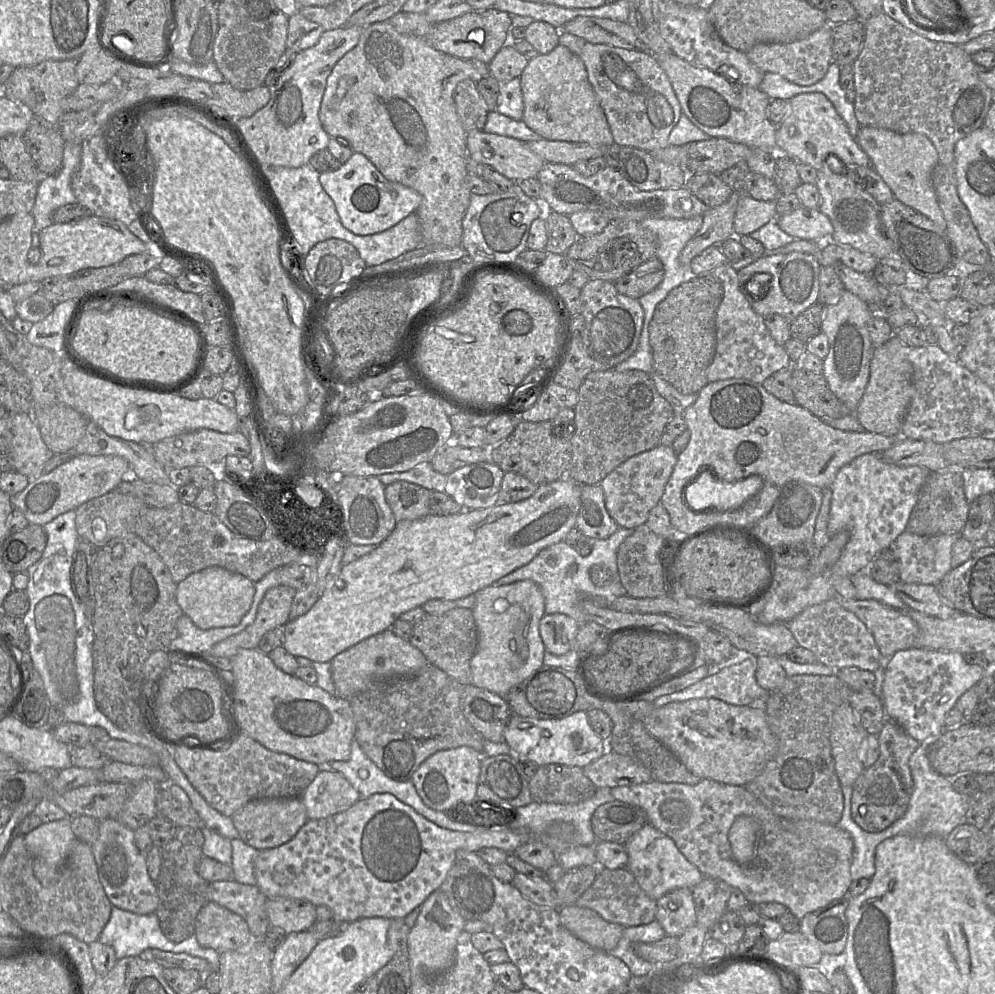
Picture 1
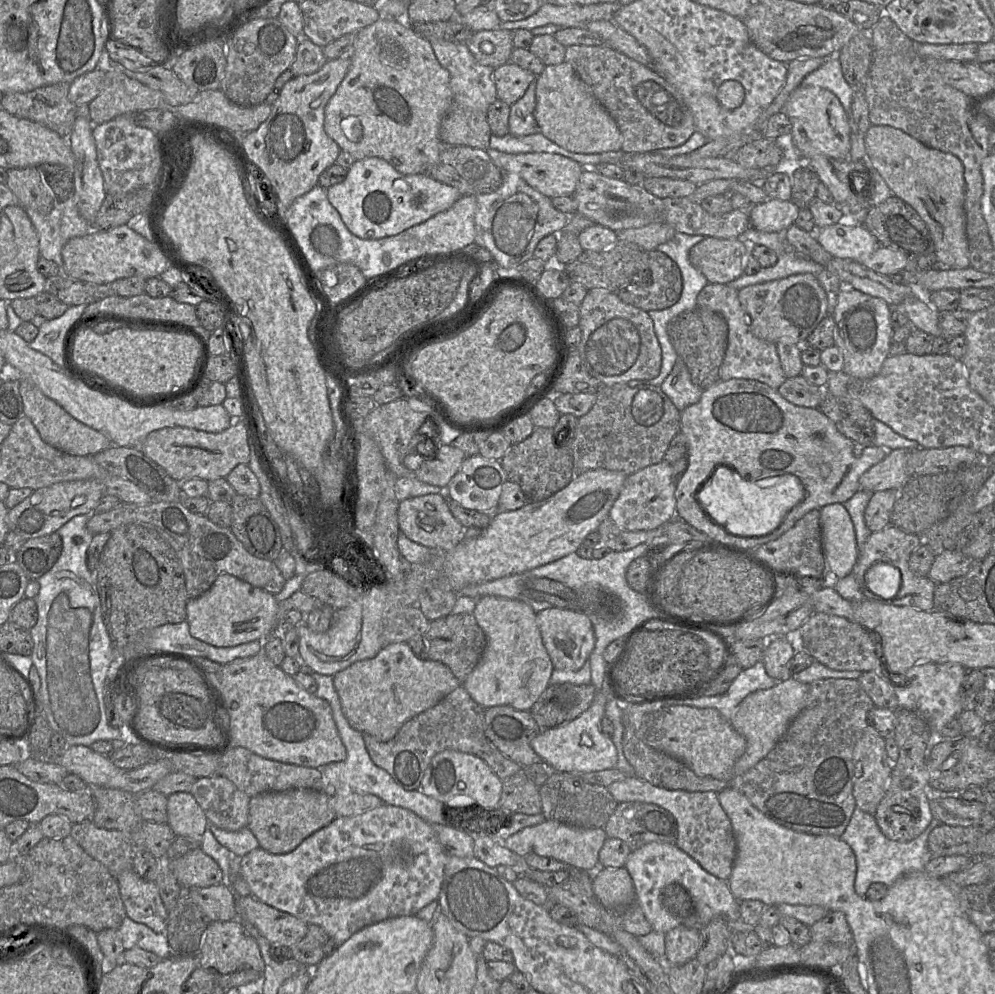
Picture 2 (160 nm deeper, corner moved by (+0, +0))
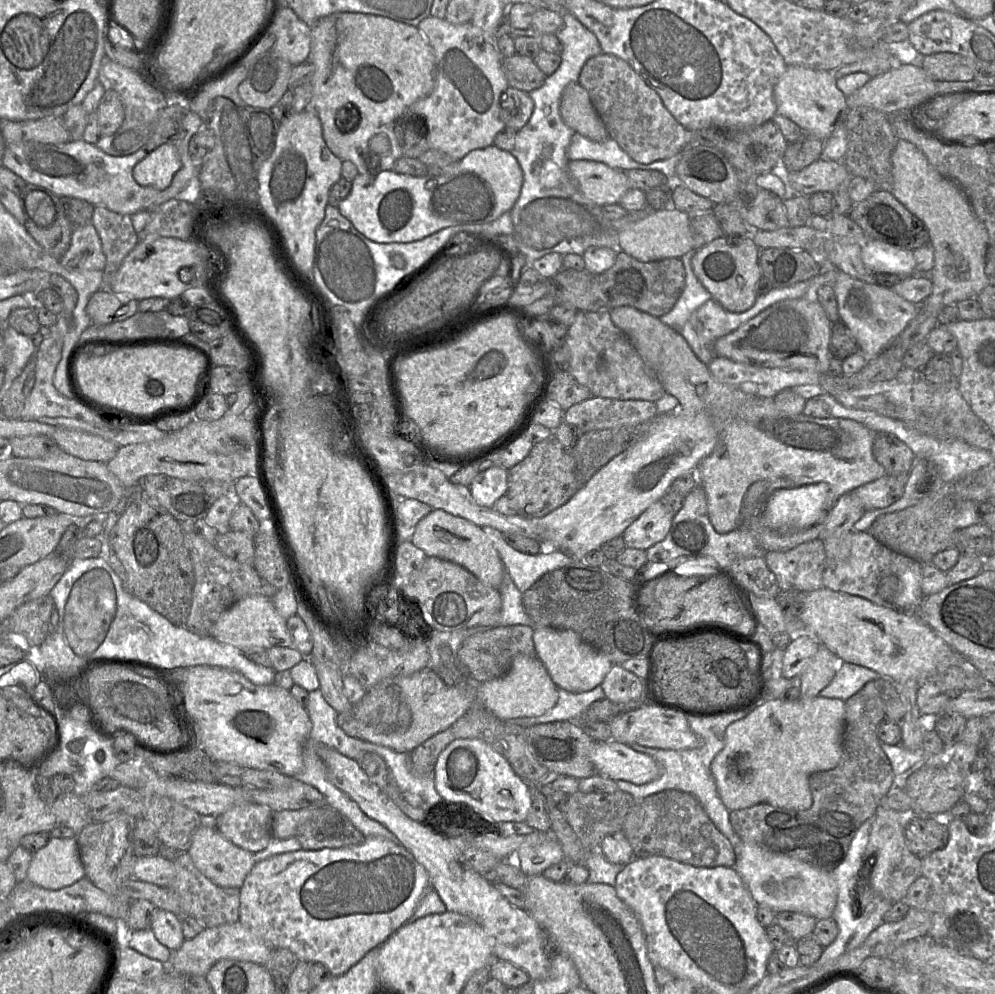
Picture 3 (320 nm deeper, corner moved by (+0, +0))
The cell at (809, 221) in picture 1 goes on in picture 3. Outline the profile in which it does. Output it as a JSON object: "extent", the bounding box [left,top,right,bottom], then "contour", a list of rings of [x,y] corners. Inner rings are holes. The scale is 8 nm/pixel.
{"extent":[861,238,917,277],"contour":[[[871,238],[862,246],[861,258],[865,267],[874,273],[890,273],[906,277],[917,274],[913,251],[881,240]]]}

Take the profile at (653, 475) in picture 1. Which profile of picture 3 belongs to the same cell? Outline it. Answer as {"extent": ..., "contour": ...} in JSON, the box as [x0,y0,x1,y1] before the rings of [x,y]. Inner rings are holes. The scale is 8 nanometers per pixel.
{"extent":[622,500,673,550],"contour":[[[662,500],[648,507],[622,534],[626,546],[647,550],[668,534],[673,516]]]}

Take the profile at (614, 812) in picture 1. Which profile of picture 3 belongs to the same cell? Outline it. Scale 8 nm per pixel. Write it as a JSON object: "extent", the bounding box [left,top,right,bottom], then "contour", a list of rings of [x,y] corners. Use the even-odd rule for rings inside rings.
{"extent":[622,790,736,868],"contour":[[[669,790],[647,796],[637,800],[641,806],[641,826],[636,830],[633,844],[622,829],[627,840],[631,844],[634,857],[636,855],[663,856],[681,863],[696,867],[730,867],[734,868],[736,854],[730,841],[717,829],[703,803],[695,794],[687,794],[678,790]]]}

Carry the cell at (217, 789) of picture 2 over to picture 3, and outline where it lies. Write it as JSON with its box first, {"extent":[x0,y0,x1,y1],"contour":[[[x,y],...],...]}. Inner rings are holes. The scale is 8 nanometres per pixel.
{"extent":[215,803,274,852],"contour":[[[243,803],[216,816],[215,828],[235,845],[258,852],[271,839],[274,811],[267,805]]]}

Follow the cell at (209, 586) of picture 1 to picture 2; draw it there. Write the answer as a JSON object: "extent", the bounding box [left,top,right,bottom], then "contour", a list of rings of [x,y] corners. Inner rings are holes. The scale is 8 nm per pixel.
{"extent":[186,574,278,647],"contour":[[[221,574],[212,586],[197,598],[188,599],[186,604],[186,621],[191,635],[209,645],[216,647],[232,647],[251,641],[267,638],[277,629],[278,602],[275,595],[255,587],[233,575]]]}

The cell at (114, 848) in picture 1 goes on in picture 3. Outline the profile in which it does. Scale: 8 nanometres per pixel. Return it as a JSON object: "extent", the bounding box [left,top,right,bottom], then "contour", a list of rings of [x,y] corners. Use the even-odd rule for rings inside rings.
{"extent":[150,907,185,951],"contour":[[[155,907],[150,929],[157,940],[171,951],[176,951],[185,941],[180,917],[171,911]]]}

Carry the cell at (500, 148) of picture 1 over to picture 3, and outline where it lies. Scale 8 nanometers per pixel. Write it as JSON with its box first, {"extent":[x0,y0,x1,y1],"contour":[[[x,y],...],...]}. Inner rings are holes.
{"extent":[568,160,633,206],"contour":[[[570,160],[568,171],[581,193],[599,206],[619,204],[623,195],[633,187],[624,171],[611,168],[602,162]]]}

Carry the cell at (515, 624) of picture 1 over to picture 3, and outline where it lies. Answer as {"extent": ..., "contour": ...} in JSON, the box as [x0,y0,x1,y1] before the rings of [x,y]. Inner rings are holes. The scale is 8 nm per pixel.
{"extent":[474,654,558,721],"contour":[[[517,654],[504,675],[478,685],[474,699],[476,705],[481,705],[496,718],[507,721],[544,714],[556,705],[557,691],[558,687],[537,656]]]}

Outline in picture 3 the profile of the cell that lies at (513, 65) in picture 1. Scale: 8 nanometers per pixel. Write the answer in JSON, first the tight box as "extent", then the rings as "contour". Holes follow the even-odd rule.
{"extent":[501,86,534,133],"contour":[[[509,86],[506,97],[501,96],[501,108],[505,126],[517,133],[529,121],[534,110],[534,101],[528,92]]]}

